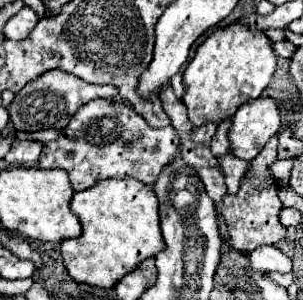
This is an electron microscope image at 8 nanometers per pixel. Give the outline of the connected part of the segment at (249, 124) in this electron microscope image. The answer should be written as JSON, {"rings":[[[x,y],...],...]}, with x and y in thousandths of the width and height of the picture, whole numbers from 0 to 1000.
{"rings":[[[848,323],[795,350],[762,397],[756,470],[776,523],[835,530],[927,430],[927,363],[901,323]]]}

